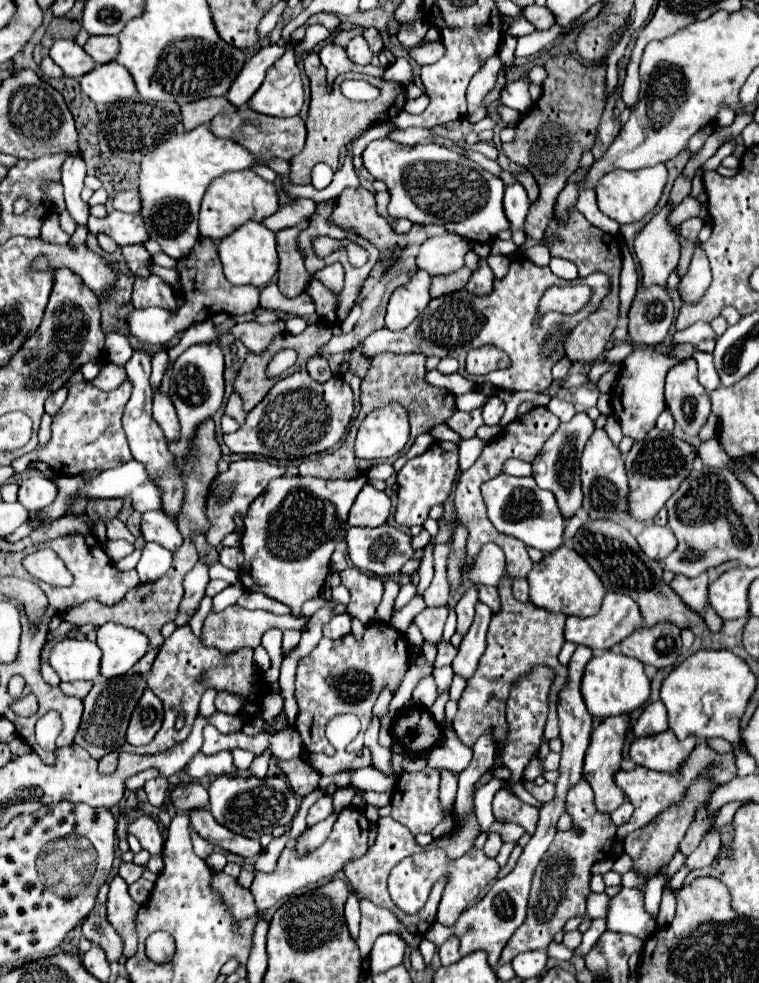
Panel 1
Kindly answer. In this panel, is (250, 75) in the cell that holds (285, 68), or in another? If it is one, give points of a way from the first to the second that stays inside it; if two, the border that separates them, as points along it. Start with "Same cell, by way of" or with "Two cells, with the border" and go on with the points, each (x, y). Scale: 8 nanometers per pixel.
Two cells, with the border (246, 107), (247, 102), (261, 87), (267, 70), (286, 54), (286, 47)

